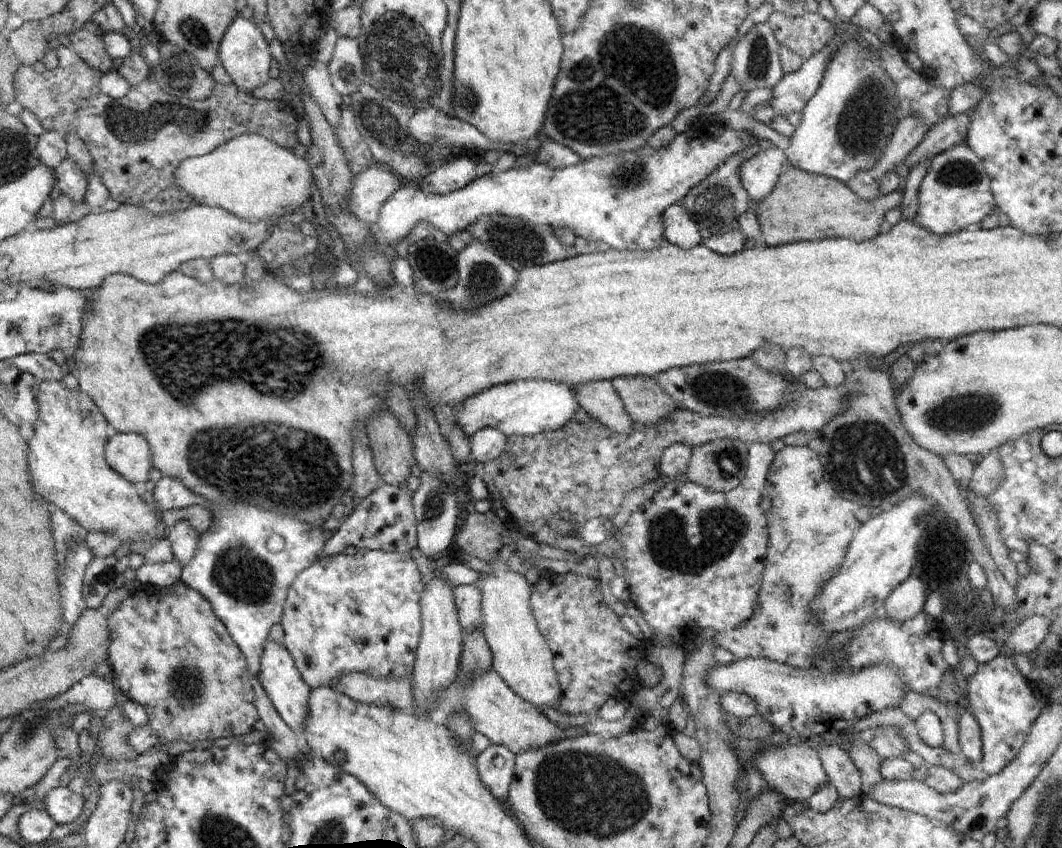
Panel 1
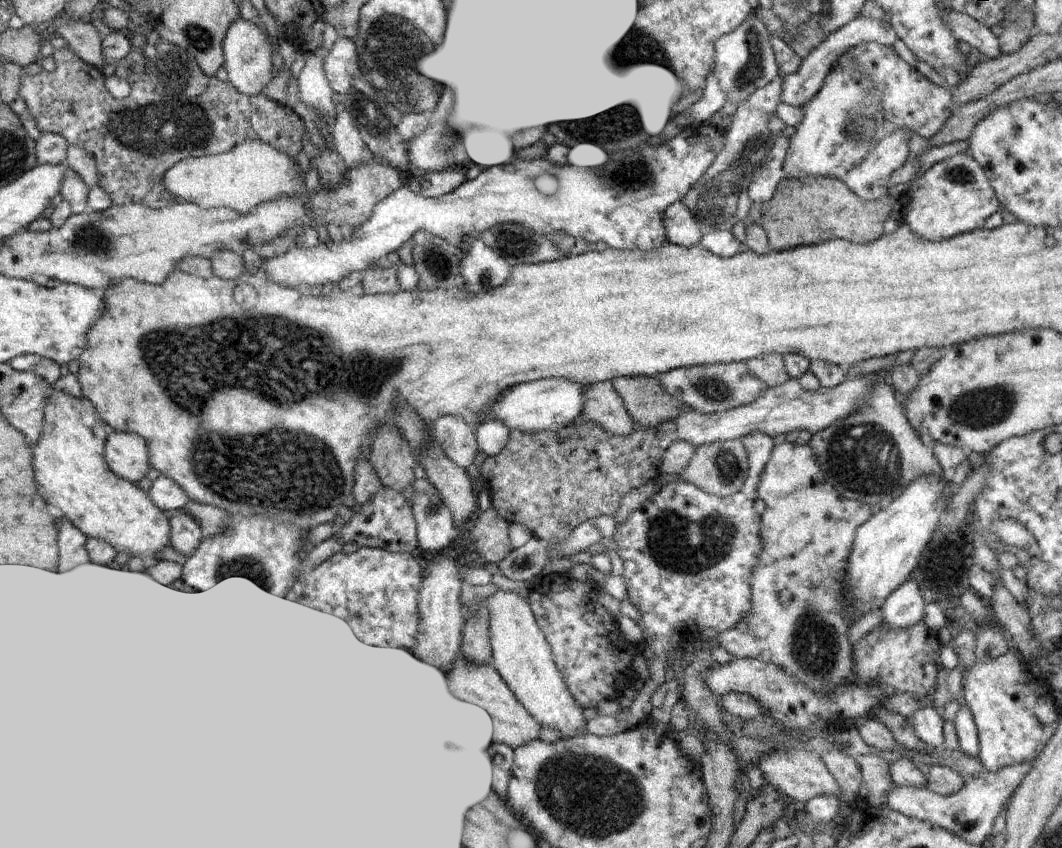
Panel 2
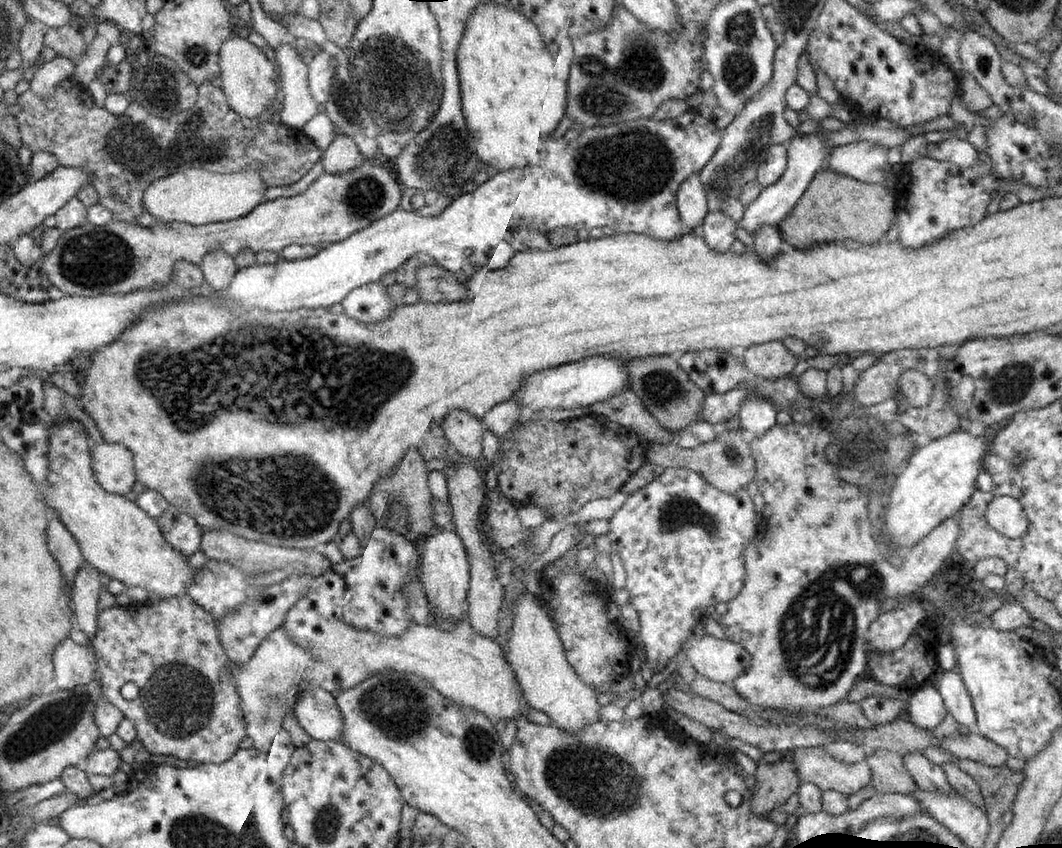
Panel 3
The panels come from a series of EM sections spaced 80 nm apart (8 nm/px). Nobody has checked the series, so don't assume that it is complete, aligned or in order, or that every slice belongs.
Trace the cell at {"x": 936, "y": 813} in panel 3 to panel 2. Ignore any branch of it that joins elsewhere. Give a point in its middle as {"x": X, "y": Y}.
{"x": 970, "y": 814}

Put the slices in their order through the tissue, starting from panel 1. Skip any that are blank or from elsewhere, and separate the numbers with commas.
1, 2, 3

